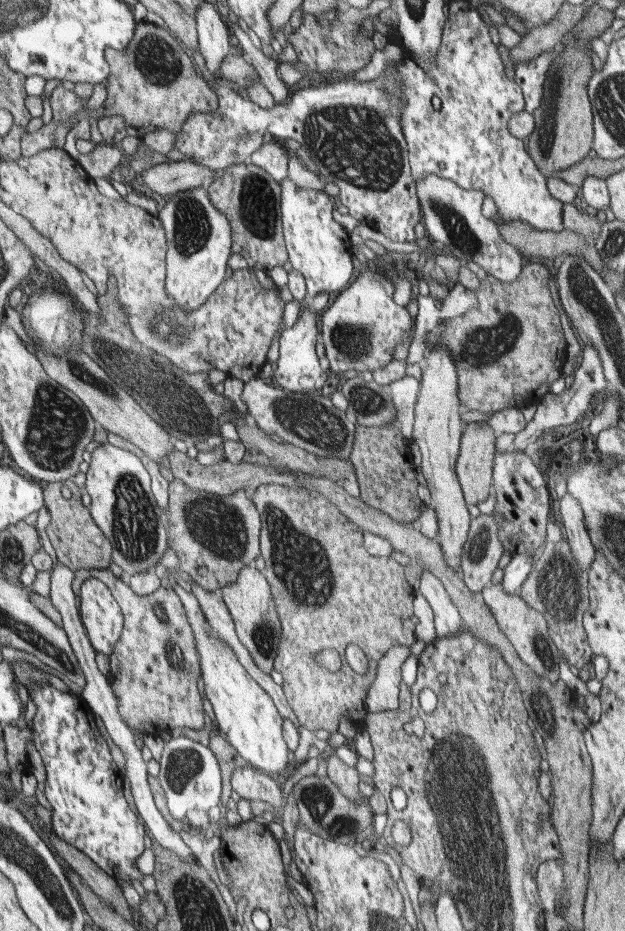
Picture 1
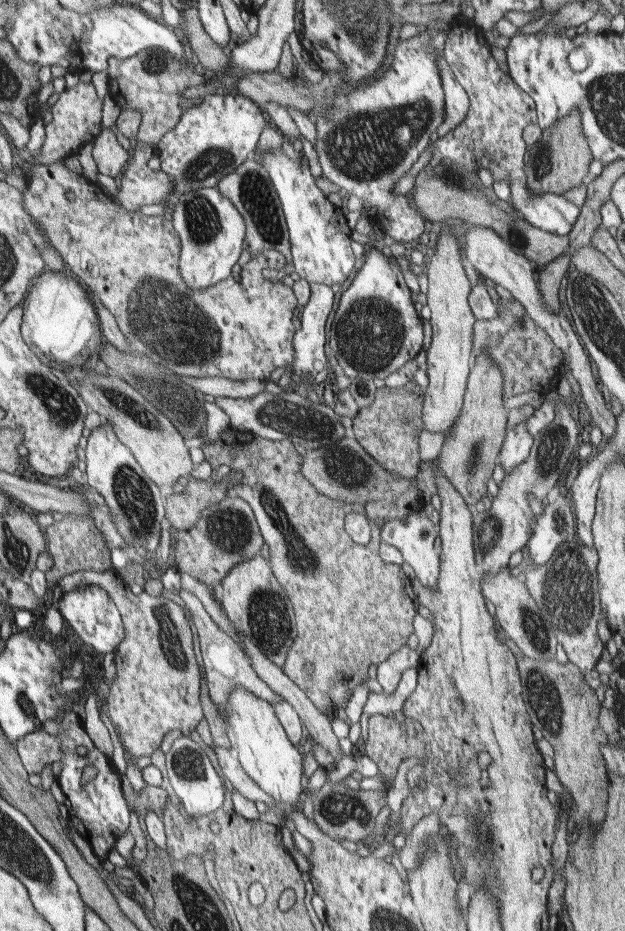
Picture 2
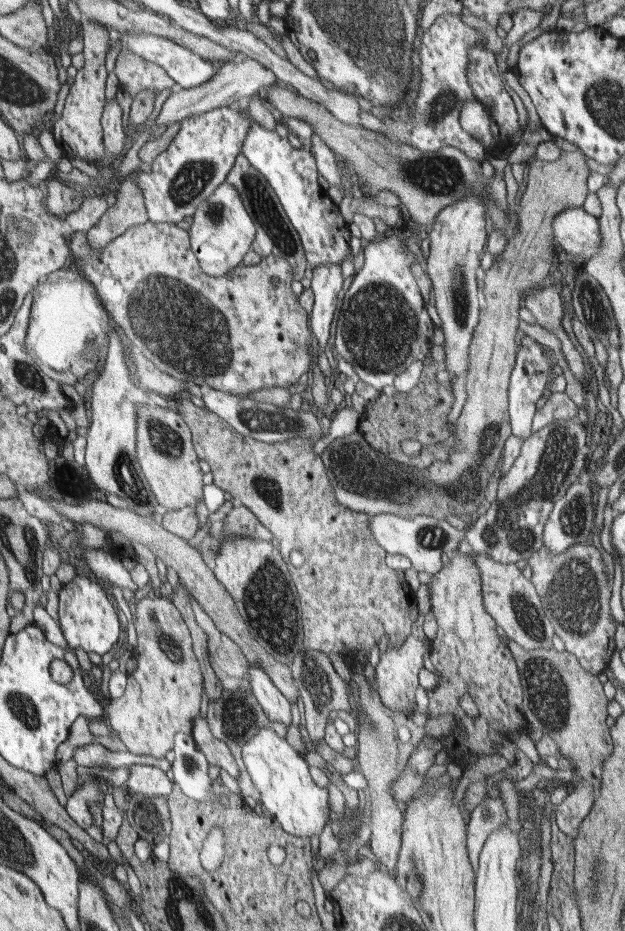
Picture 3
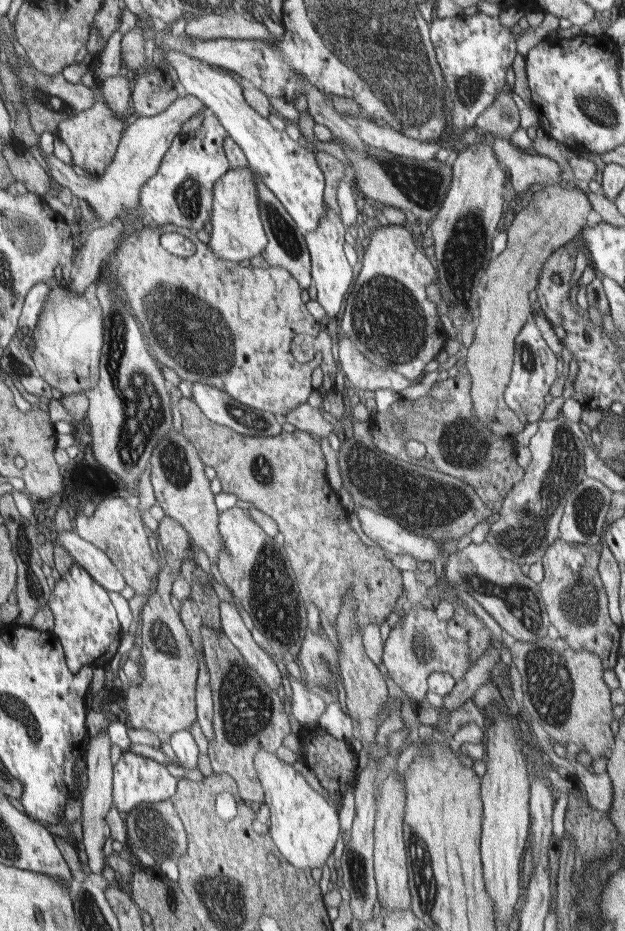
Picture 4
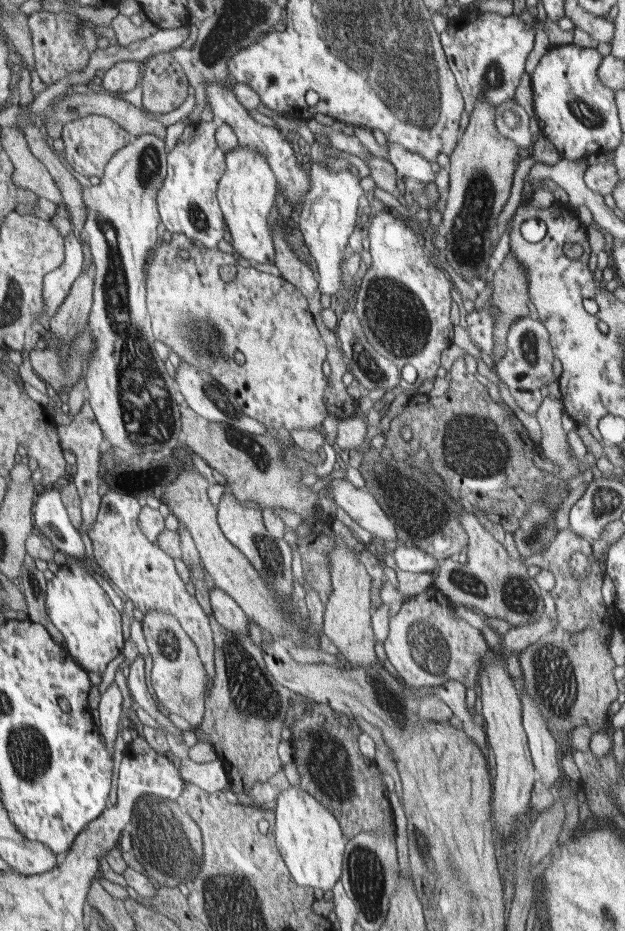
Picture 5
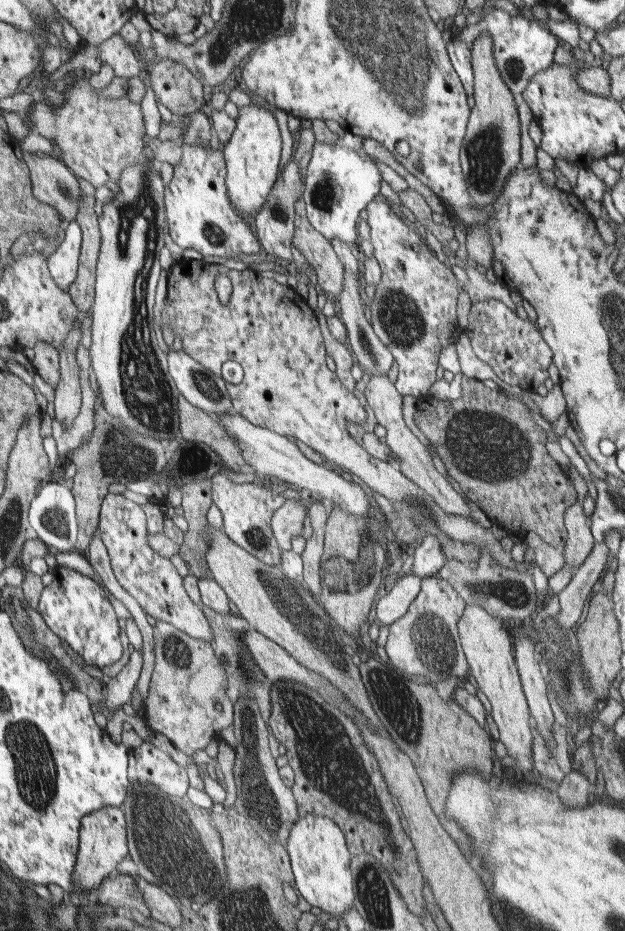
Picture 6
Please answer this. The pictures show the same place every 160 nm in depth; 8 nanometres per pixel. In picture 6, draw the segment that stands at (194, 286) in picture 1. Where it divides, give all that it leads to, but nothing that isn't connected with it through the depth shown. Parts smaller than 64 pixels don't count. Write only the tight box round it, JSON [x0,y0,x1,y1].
[222,100,282,220]

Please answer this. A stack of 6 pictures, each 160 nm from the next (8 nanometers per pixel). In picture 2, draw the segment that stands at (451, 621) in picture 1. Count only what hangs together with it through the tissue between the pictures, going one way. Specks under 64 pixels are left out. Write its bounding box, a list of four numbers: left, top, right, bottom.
[381,510,440,590]

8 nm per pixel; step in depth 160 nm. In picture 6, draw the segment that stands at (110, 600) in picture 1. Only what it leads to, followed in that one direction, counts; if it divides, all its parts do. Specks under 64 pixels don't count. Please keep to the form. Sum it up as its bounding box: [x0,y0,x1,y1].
[36,566,124,668]

